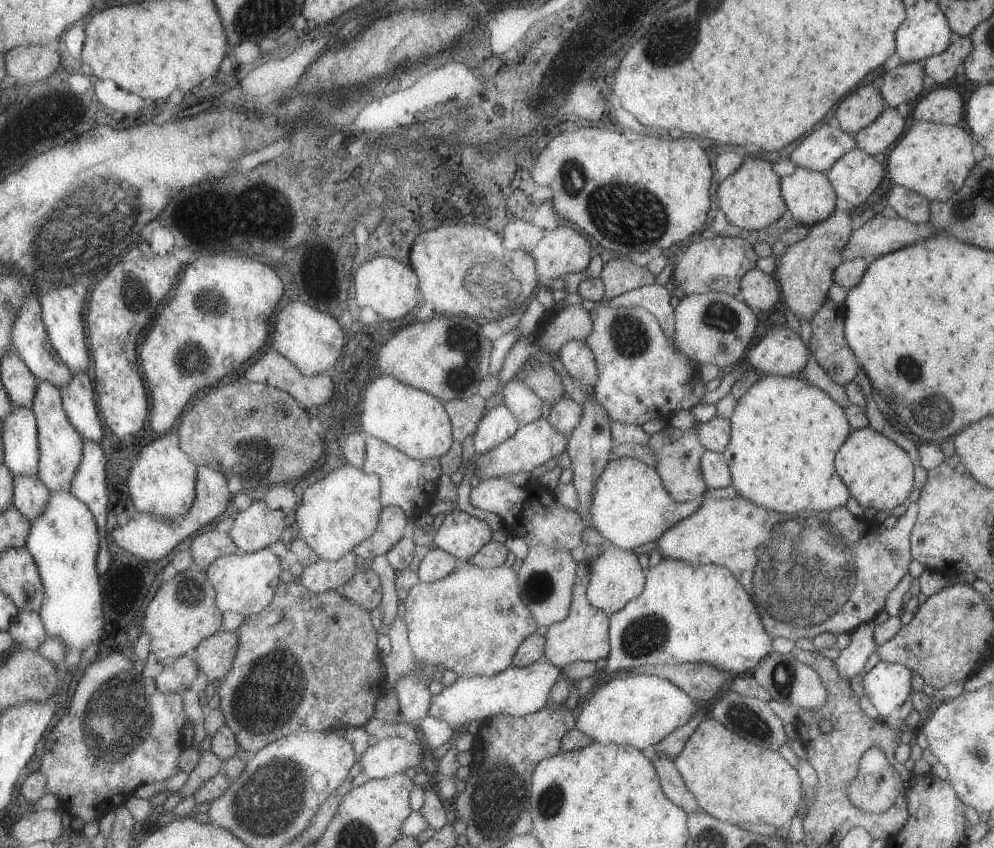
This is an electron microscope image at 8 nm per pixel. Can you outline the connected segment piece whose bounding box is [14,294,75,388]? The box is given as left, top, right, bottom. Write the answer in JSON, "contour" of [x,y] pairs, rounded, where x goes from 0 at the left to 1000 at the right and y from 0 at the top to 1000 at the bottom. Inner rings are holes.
{"contour":[[[35,347],[29,349],[24,360],[22,370],[18,374],[14,388],[14,403],[16,413],[23,420],[28,432],[39,443],[42,449],[53,450],[60,458],[68,455],[75,446],[75,439],[71,432],[59,417],[57,408],[53,404],[47,382],[42,355]]]}

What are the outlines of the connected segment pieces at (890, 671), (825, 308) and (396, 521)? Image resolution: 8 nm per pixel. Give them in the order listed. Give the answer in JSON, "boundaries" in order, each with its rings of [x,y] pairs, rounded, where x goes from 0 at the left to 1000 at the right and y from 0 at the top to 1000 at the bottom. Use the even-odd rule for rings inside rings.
{"boundaries":[[[[883,779],[868,801],[870,818],[879,829],[887,847],[900,843],[915,824],[918,791],[905,782]]],[[[833,351],[815,380],[817,417],[839,450],[850,455],[860,446],[864,432],[861,419],[857,415],[850,397],[850,357],[841,357]]],[[[401,597],[387,598],[383,619],[374,634],[359,644],[358,653],[369,662],[389,654],[408,632],[408,623],[412,618],[412,608]]]]}

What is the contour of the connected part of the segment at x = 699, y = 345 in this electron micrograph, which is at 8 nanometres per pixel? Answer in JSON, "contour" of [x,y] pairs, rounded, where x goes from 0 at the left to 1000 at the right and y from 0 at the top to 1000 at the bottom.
{"contour":[[[723,344],[689,348],[679,363],[679,408],[696,426],[708,429],[720,429],[723,434],[744,426],[755,410],[759,392],[763,387],[761,369],[748,355],[742,355],[736,348]]]}

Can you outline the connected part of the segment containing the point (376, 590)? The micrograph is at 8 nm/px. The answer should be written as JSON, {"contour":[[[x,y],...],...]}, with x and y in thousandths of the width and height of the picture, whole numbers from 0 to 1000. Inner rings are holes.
{"contour":[[[375,667],[368,675],[361,675],[348,691],[342,696],[357,711],[363,712],[376,722],[386,708],[384,682]]]}

